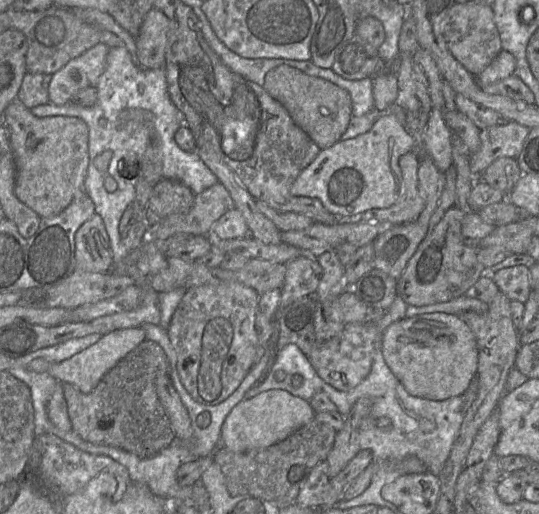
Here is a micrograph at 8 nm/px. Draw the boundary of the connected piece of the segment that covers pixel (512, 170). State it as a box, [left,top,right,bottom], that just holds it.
[480,157,522,196]

